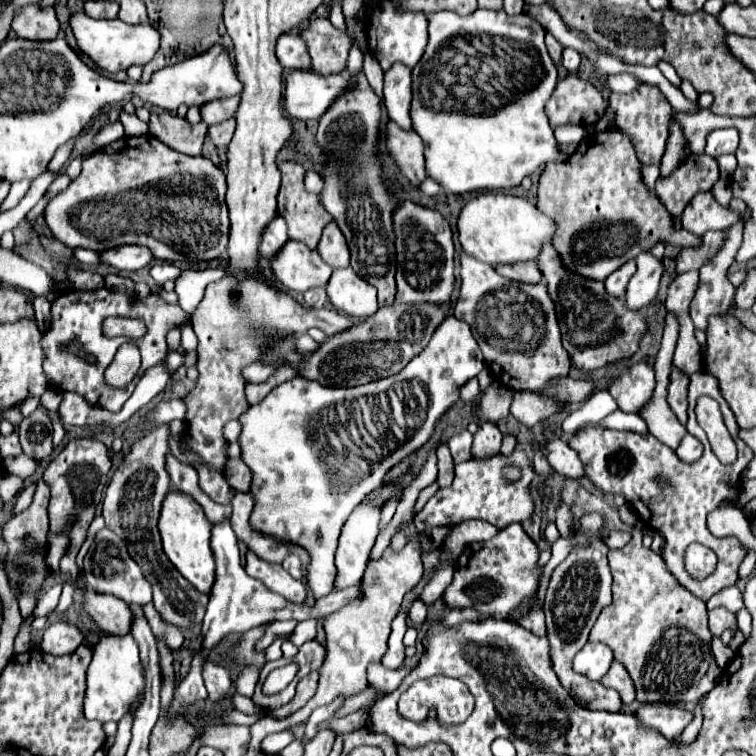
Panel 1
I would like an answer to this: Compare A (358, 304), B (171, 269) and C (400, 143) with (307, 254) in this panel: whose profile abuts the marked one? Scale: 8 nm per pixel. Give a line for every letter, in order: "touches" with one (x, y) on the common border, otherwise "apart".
A: touches (329, 278)
B: apart
C: apart

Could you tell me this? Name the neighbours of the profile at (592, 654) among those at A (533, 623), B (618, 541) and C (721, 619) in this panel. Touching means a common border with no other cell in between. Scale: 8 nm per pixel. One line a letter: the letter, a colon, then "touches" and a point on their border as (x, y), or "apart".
A: apart
B: apart
C: apart

